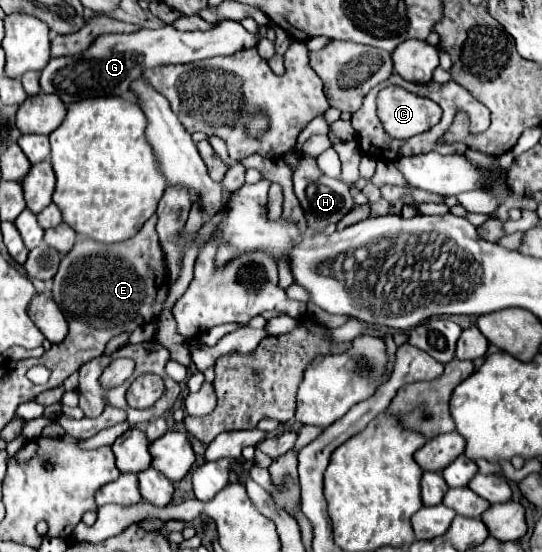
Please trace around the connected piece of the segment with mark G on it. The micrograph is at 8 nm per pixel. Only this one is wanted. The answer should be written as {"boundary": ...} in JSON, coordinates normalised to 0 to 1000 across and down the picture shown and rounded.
{"boundary":[[[404,38],[389,56],[338,60],[319,45],[304,45],[290,56],[260,53],[242,63],[186,63],[157,96],[98,103],[76,129],[76,165],[105,172],[120,190],[161,176],[197,176],[238,168],[238,154],[260,139],[268,125],[327,114],[363,114],[393,100],[430,100],[445,89],[470,85],[470,63],[456,60],[437,38]]]}

